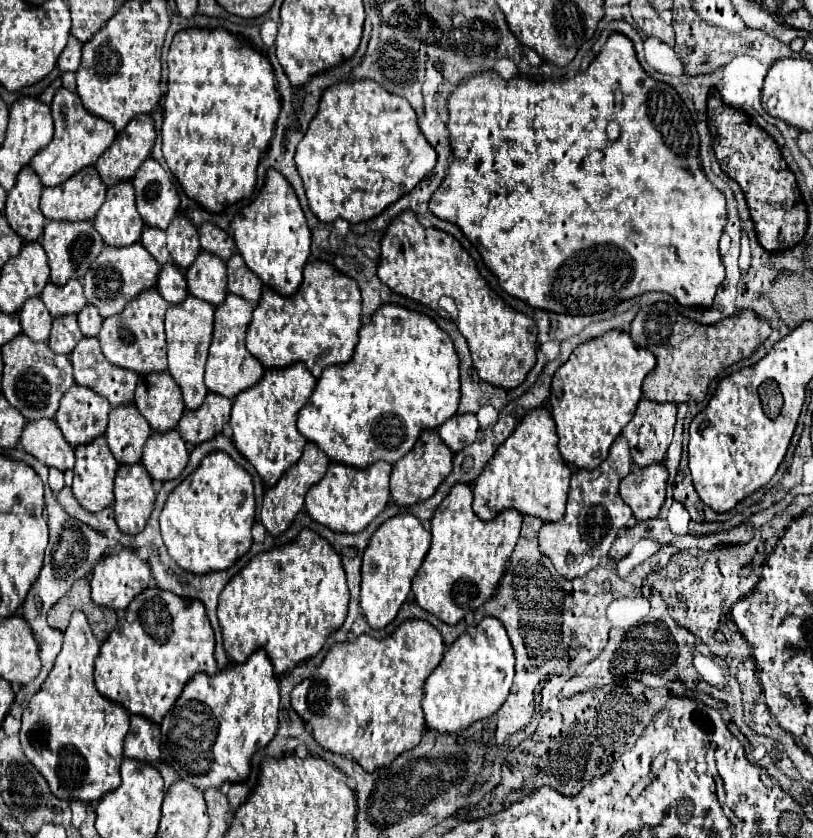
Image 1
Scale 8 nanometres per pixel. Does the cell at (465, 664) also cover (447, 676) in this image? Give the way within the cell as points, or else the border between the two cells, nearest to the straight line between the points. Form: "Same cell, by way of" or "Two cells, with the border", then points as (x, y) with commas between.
Same cell, by way of (454, 672)

